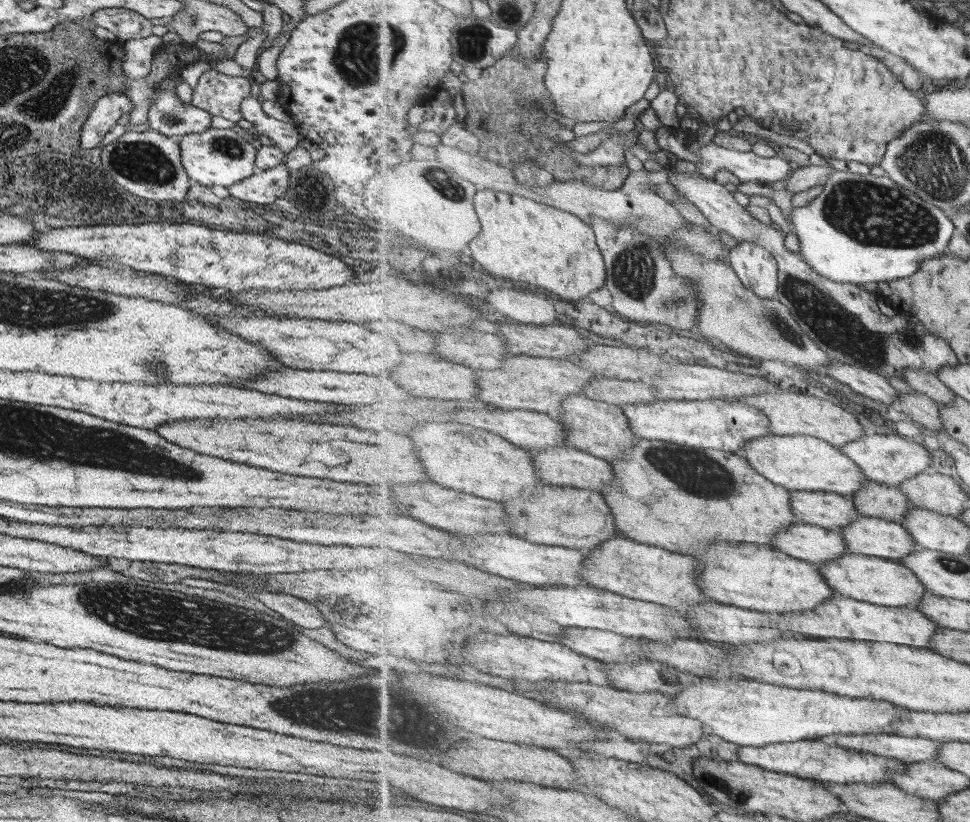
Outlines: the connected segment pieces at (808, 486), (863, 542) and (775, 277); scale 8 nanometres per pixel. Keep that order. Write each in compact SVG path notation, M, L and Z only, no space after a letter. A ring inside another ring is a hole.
M773 435L754 438L744 444L741 456L745 457L771 482L790 491L821 491L853 496L868 480L863 469L849 458L841 447L811 435Z
M861 516L839 529L848 542L848 552L899 560L920 547L913 535L898 522Z
M749 241L738 242L734 249L730 250L729 262L733 270L737 272L743 284L755 291L761 298L772 299L779 290L779 263L775 255L764 246Z

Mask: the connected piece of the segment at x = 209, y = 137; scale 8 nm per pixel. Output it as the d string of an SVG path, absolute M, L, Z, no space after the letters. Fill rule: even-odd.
M211 125L199 134L187 134L177 139L177 144L181 165L194 183L207 187L215 184L226 187L250 177L255 172L256 143L252 143L249 137L236 134L230 128L212 128Z

